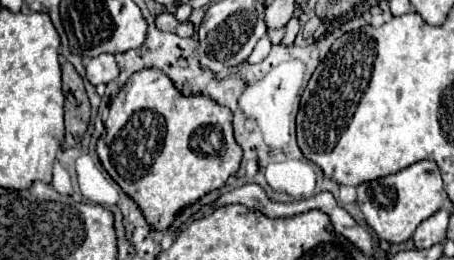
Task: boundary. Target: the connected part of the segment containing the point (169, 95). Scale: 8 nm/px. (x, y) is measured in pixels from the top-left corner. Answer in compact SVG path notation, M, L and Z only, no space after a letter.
M141 69L113 97L105 133L97 141L97 155L113 181L139 205L153 229L165 231L173 219L189 205L197 203L209 191L221 189L229 175L235 175L243 149L233 137L233 113L209 95L183 95L175 83L157 69Z

